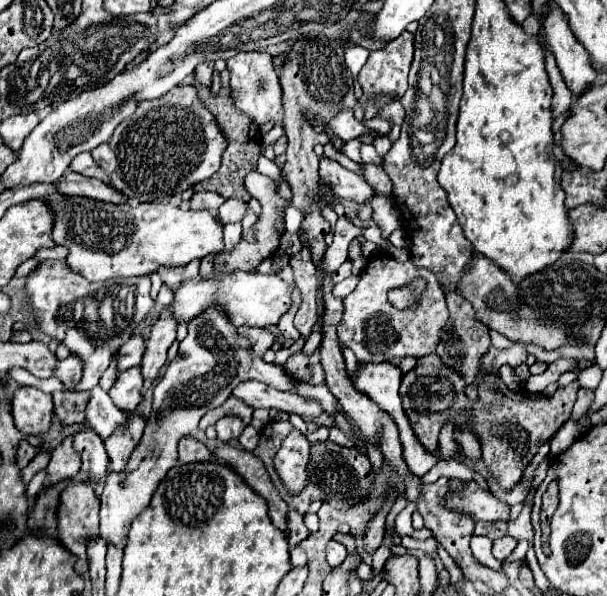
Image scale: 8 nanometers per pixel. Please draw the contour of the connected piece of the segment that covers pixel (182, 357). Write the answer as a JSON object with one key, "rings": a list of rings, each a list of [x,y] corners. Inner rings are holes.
{"rings":[[[209,306],[199,316],[187,322],[187,336],[179,344],[177,358],[167,366],[165,376],[155,386],[153,396],[153,410],[147,420],[143,438],[135,452],[129,458],[125,474],[109,474],[105,490],[101,494],[101,534],[107,542],[113,542],[117,548],[123,550],[125,538],[129,532],[131,520],[149,506],[149,500],[165,478],[165,474],[177,466],[177,442],[183,436],[191,436],[197,432],[197,424],[201,416],[221,406],[233,392],[239,382],[245,380],[259,380],[279,390],[303,390],[303,394],[311,394],[317,402],[323,402],[325,410],[331,410],[335,418],[339,418],[339,428],[347,432],[351,440],[355,440],[353,430],[347,422],[345,412],[339,410],[339,402],[327,390],[325,384],[311,386],[303,382],[293,382],[285,374],[283,366],[267,364],[263,358],[253,356],[247,352],[247,338],[243,338],[237,328],[227,318],[227,312],[221,306]]]}

